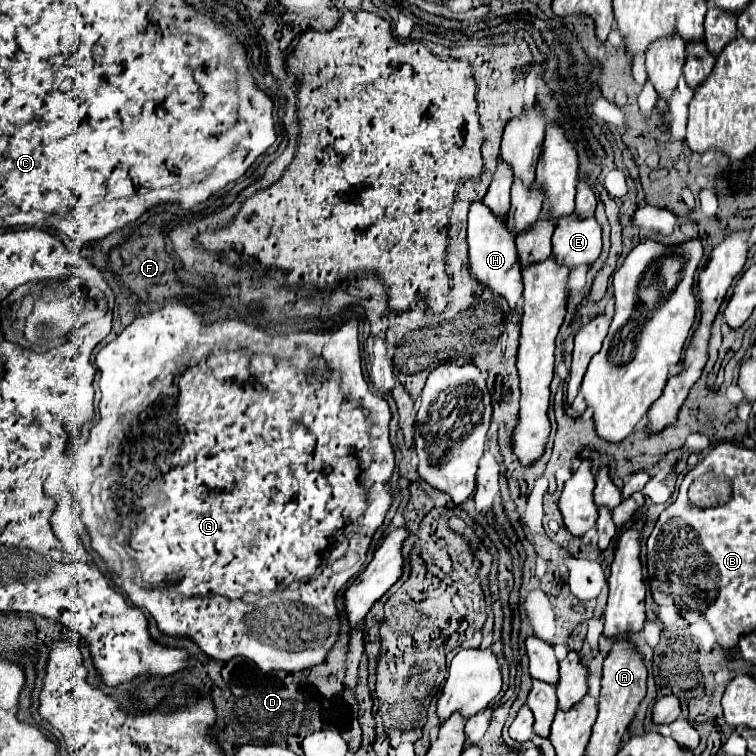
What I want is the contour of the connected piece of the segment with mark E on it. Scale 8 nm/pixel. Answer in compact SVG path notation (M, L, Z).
M567 216L567 218L561 218L557 222L557 228L553 232L553 238L551 238L551 258L557 262L557 264L565 264L567 268L577 268L581 264L585 266L591 266L599 252L601 252L601 226L597 224L595 218L587 218L587 220L579 220L575 216Z

